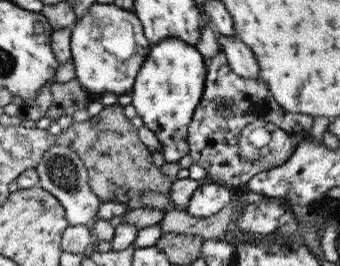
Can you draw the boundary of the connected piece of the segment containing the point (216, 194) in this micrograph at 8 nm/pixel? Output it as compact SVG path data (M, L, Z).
M204 181L189 199L186 211L197 218L210 217L226 207L234 198L235 189L222 183Z

